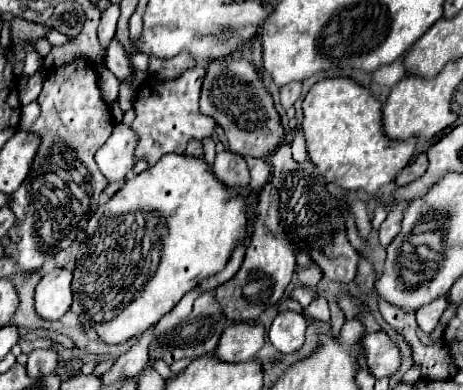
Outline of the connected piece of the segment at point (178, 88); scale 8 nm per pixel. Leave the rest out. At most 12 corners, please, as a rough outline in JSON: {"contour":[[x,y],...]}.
{"contour":[[205,66],[147,78],[135,94],[135,158],[155,166],[213,136],[199,110]]}

